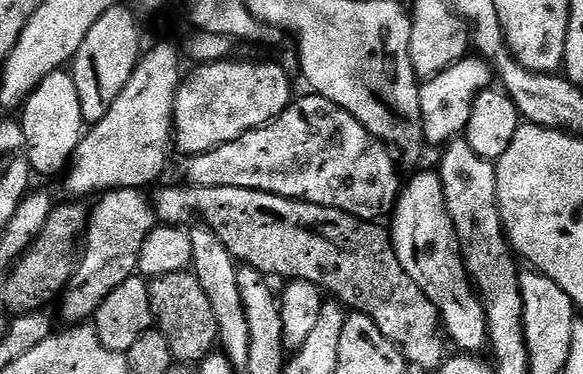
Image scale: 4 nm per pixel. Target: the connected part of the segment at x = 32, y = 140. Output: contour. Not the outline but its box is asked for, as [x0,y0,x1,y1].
[21,71,85,176]

